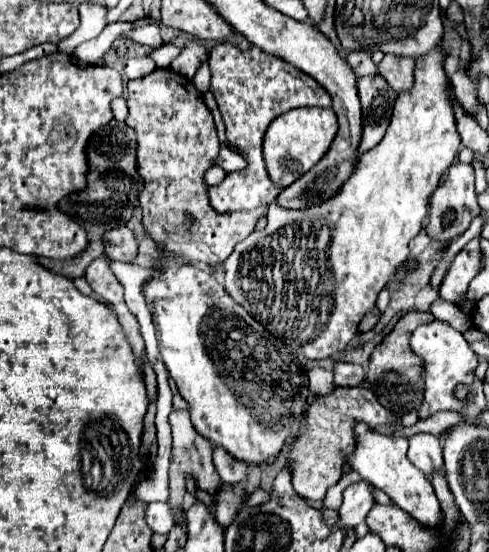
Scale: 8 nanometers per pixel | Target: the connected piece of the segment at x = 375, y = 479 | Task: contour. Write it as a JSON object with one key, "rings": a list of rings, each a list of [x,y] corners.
{"rings":[[[356,424],[356,450],[348,458],[348,466],[356,470],[364,480],[368,480],[372,486],[386,492],[396,506],[400,506],[404,512],[408,512],[416,522],[428,528],[436,528],[444,514],[440,510],[440,504],[436,500],[434,488],[428,482],[428,478],[418,470],[412,468],[412,464],[406,458],[408,440],[406,438],[394,438],[394,436],[382,436],[374,430],[370,430],[366,424]]]}

